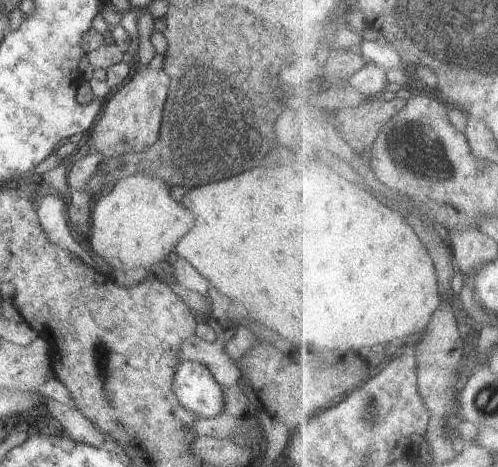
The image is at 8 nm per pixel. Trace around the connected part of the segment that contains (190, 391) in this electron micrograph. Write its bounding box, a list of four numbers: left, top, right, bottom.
[171,361,225,418]

